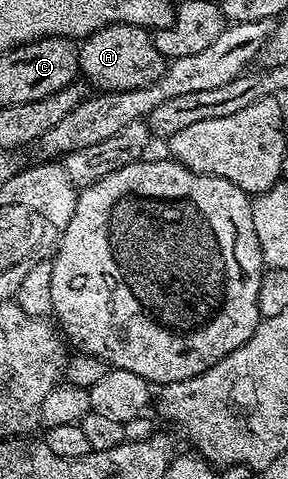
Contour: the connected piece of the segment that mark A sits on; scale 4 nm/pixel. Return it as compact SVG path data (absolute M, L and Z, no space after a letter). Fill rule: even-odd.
M108 25L92 33L80 42L77 63L82 78L93 89L106 93L118 93L124 89L147 87L163 75L167 58L155 47L153 33L142 25Z

